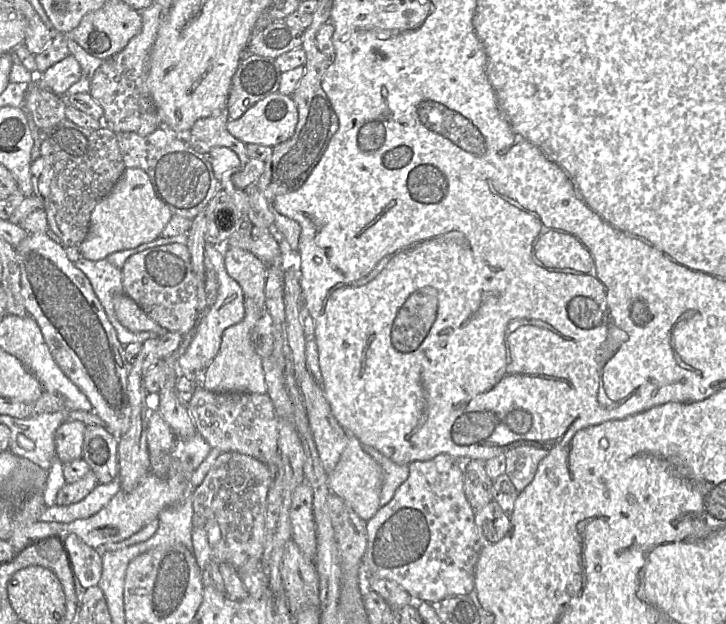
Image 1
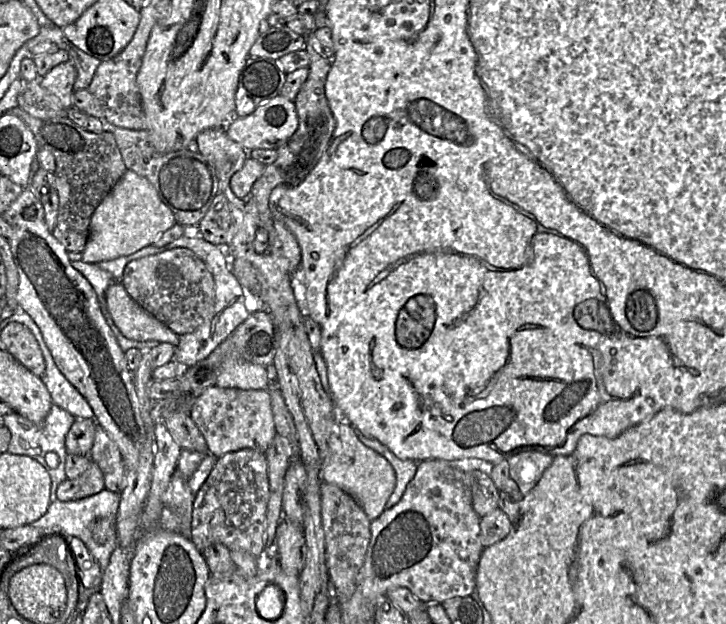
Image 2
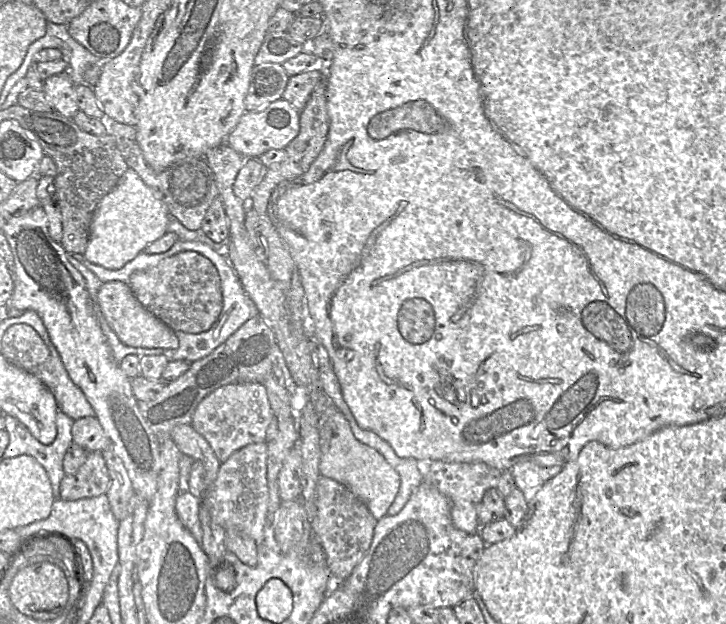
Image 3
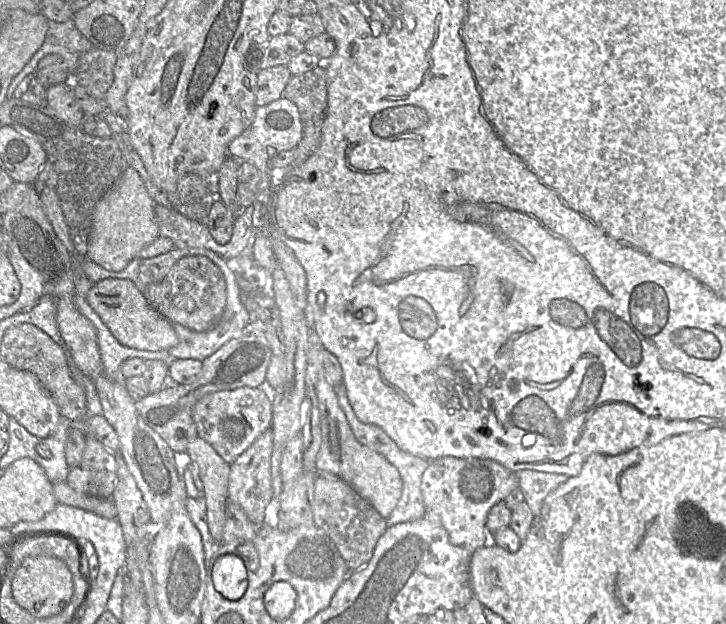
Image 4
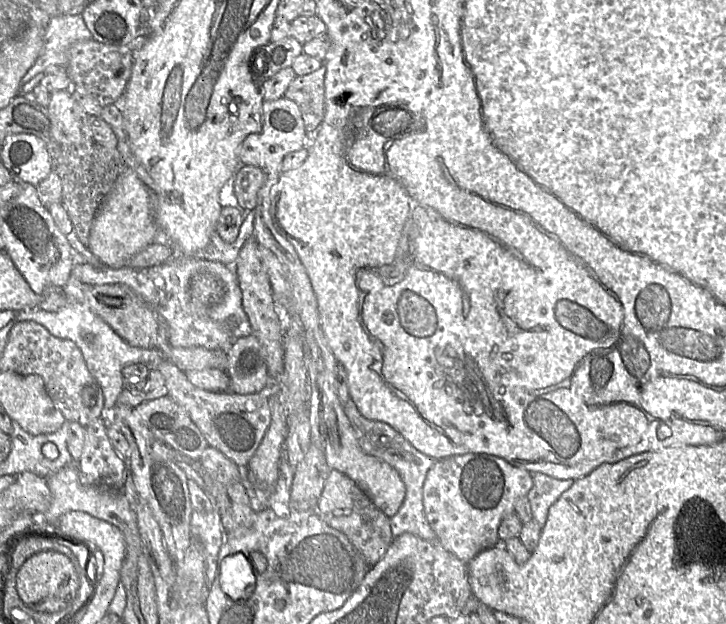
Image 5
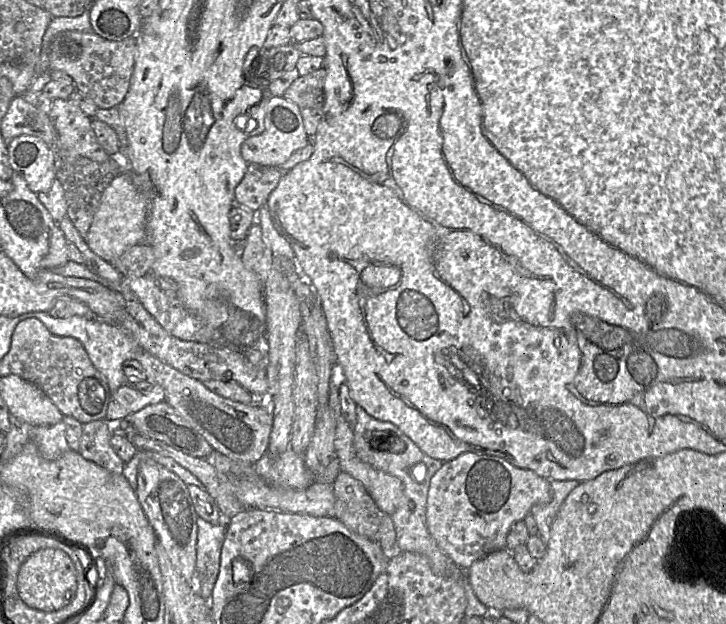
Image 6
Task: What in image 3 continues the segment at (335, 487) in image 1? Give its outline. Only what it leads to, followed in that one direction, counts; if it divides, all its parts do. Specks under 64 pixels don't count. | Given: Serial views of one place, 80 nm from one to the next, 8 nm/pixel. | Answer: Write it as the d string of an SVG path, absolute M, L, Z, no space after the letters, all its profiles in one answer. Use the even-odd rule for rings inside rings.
M329 405L319 420L320 475L334 479L348 487L362 500L371 514L381 519L387 514L400 486L396 470L375 449L357 440L344 417L334 405Z

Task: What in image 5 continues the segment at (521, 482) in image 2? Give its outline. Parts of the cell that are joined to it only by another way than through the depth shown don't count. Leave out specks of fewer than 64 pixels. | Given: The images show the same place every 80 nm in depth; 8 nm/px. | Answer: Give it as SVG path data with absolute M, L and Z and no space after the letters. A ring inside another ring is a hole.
M532 473L533 486L528 492L533 519L542 529L547 521L550 507L569 489L573 479L557 479L544 473Z

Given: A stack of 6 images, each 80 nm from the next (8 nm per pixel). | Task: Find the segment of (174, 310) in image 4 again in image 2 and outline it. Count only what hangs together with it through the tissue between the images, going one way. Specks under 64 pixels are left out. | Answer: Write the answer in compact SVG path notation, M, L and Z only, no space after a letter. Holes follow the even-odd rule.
M174 248L129 262L121 283L134 301L178 336L199 328L215 304L213 276L204 262L187 248Z

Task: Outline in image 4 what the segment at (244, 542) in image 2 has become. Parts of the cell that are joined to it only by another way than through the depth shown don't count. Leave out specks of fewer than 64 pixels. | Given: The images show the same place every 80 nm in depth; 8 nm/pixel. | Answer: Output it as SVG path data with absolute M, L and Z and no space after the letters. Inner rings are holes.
M269 428L230 464L228 500L237 504L256 526L260 526L264 523L266 508L273 498L271 483L272 450L273 434Z

